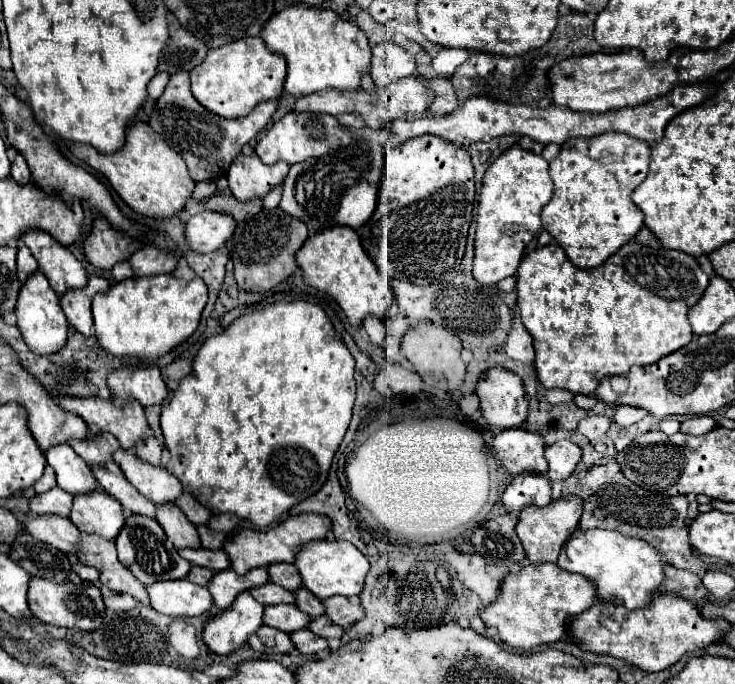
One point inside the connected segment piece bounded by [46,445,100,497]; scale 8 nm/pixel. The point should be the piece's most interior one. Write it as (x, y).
(73, 476)

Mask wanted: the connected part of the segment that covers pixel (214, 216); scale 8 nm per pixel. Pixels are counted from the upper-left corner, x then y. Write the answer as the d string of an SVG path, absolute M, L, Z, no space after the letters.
M202 211L186 221L186 245L196 253L212 253L220 249L234 233L234 219L214 211Z

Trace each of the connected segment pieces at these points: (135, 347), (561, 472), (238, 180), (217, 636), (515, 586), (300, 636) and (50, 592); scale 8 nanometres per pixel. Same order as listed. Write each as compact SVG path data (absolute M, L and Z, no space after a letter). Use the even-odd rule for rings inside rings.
M156 275L114 283L92 301L96 339L118 359L136 357L144 363L154 363L196 331L206 301L208 289L198 277L182 281L172 275Z
M556 441L554 445L546 447L546 459L548 459L548 479L550 481L564 481L568 479L578 461L582 457L582 449L572 441Z
M238 155L230 165L226 177L230 183L230 191L238 201L250 201L256 197L264 197L276 185L284 181L290 165L280 161L274 165L264 165L256 155L244 157Z
M240 593L234 605L210 619L204 627L204 643L216 655L230 655L246 645L248 637L264 625L264 605L256 603L250 593Z
M554 563L528 565L520 575L508 575L502 583L500 597L488 605L480 617L488 627L494 627L504 643L514 649L530 651L544 643L564 641L568 637L568 617L584 613L596 605L596 585L578 573L564 573Z
M302 629L290 635L292 643L296 645L296 649L304 655L322 655L328 651L328 641L322 637L316 637L312 631Z
M32 577L30 589L28 589L28 605L34 617L38 617L42 623L56 625L56 627L70 627L78 631L96 631L104 625L106 607L102 601L102 593L94 585L82 585L82 583L52 583L44 581L40 577Z

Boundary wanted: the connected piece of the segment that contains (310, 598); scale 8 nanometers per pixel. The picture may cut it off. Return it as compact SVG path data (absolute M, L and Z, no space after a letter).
M304 587L296 591L296 607L298 607L300 611L308 613L312 619L324 615L324 605L322 605L322 601L320 601L314 593L310 593L308 589L304 589Z

